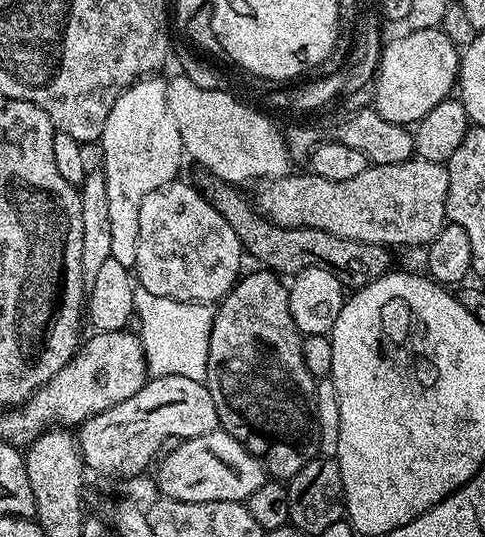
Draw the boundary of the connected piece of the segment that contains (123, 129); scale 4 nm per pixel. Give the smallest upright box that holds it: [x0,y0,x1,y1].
[100,75,183,270]

